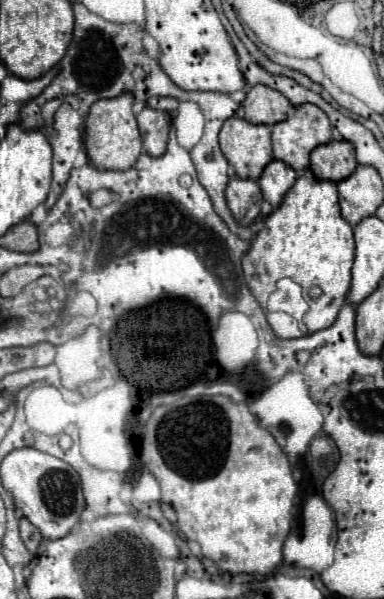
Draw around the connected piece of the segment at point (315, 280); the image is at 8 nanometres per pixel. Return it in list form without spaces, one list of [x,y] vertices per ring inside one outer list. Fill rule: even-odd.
[[[307,169],[301,177],[297,177],[283,203],[265,219],[263,229],[249,245],[243,257],[243,277],[263,309],[267,309],[267,299],[275,291],[277,281],[283,277],[299,283],[305,293],[309,287],[317,285],[321,295],[315,299],[307,295],[309,311],[305,313],[307,333],[315,333],[319,329],[331,327],[337,321],[337,315],[351,289],[353,261],[353,227],[341,217],[337,185],[333,181],[317,179],[313,171]]]

